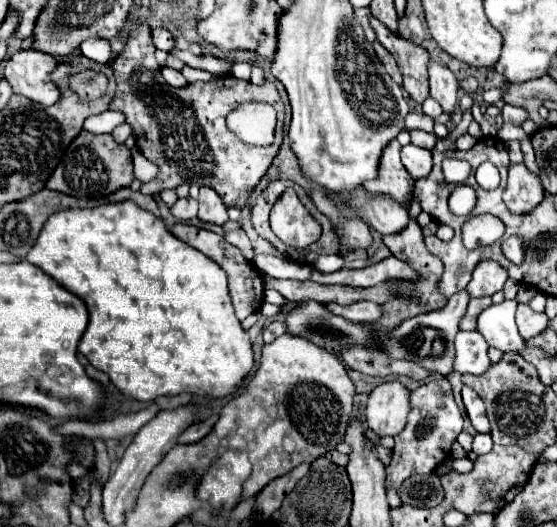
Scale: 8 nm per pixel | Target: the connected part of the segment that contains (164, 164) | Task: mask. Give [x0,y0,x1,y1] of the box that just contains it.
[107,25,283,207]

